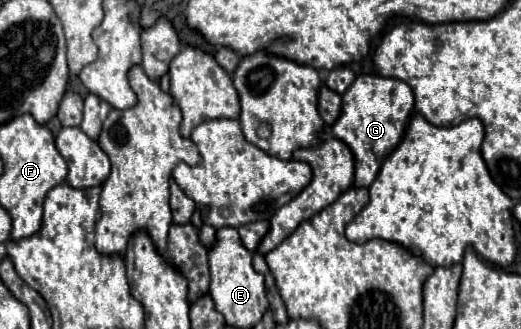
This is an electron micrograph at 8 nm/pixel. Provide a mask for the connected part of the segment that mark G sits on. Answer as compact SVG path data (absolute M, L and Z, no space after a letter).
M362 74L342 94L340 118L332 124L332 134L348 144L354 154L354 186L370 186L386 152L402 140L406 128L406 116L414 112L414 94L410 86L398 78L386 78L380 74Z

